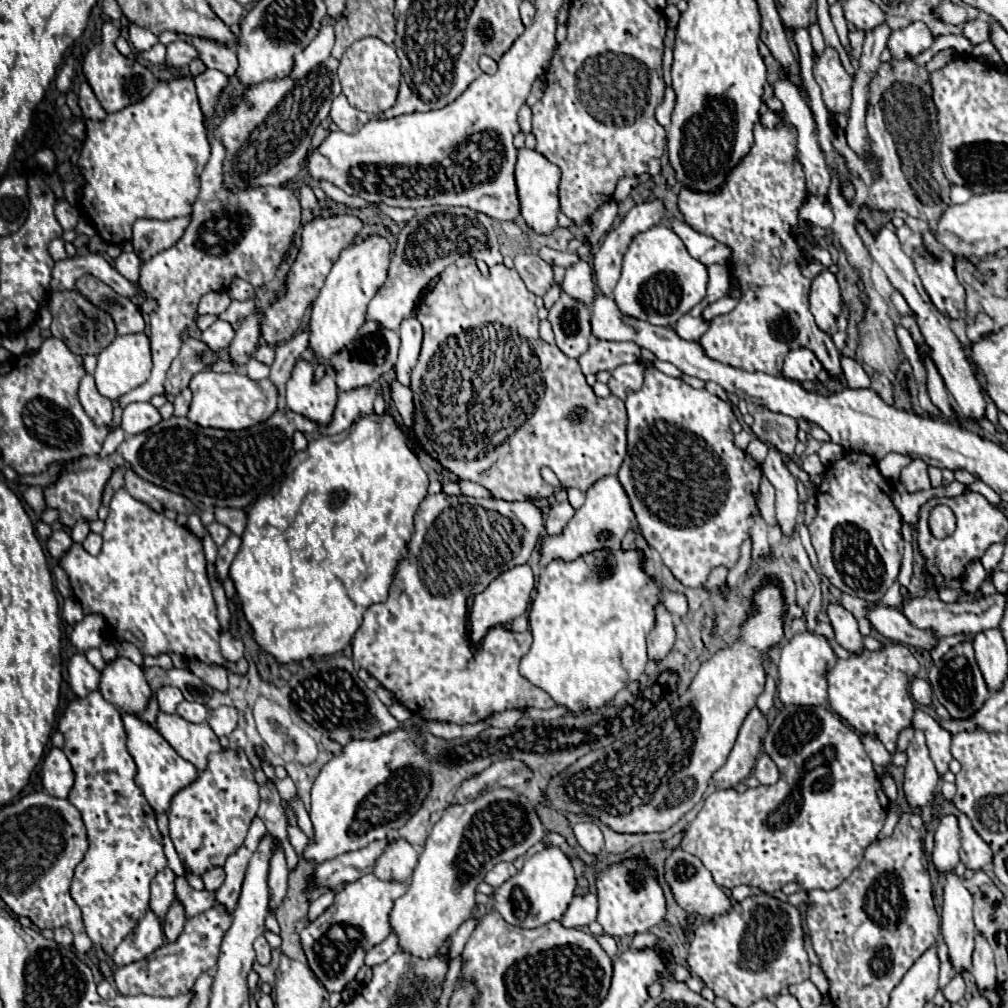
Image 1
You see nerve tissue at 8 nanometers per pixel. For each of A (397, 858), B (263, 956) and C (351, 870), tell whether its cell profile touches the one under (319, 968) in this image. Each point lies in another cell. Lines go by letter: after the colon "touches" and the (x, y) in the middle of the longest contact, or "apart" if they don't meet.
A: touches (388, 880)
B: apart
C: touches (359, 877)

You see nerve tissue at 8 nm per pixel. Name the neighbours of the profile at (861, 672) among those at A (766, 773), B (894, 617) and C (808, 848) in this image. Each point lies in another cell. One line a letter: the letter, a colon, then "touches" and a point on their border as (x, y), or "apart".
A: apart
B: touches (898, 643)
C: touches (842, 719)

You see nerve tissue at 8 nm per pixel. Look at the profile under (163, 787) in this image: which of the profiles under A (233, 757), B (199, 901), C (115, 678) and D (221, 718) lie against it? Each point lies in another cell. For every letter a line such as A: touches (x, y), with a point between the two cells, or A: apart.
A: touches (179, 790)
B: apart
C: touches (130, 712)
D: apart

